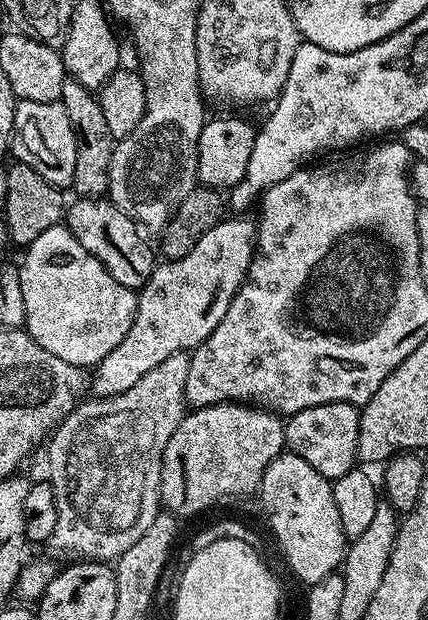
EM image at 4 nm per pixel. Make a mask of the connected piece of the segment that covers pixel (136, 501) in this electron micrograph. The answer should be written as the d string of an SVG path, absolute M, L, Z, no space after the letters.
M183 352L168 356L168 360L156 364L152 372L147 372L142 379L135 384L133 388L128 388L128 392L120 392L111 398L94 398L90 402L83 401L74 407L74 410L58 427L49 435L48 447L50 454L54 458L62 458L62 490L56 493L56 532L51 536L48 546L49 549L59 550L62 554L71 554L74 560L93 560L95 562L106 562L107 560L117 560L148 528L152 528L152 520L160 512L160 495L162 493L162 453L172 440L172 432L176 432L178 425L182 423L182 415L187 413L188 403L186 401L186 381L188 380L188 364L190 363L190 354Z

